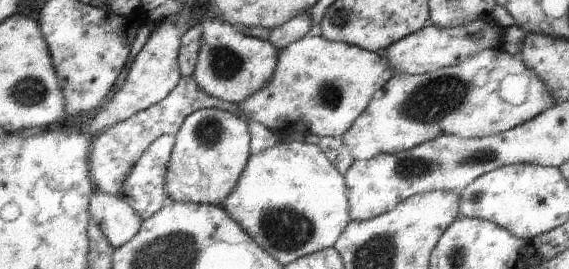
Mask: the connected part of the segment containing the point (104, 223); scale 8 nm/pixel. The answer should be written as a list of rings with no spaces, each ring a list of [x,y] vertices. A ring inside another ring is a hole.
[[[93,190],[89,214],[114,249],[127,244],[141,228],[142,218],[120,196]]]

